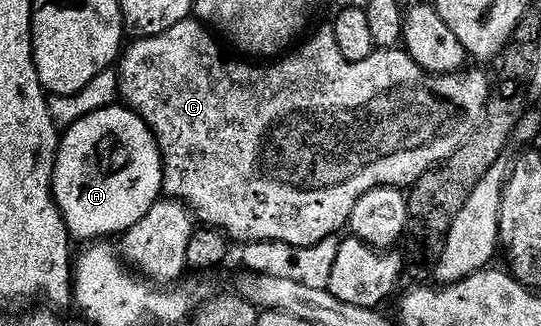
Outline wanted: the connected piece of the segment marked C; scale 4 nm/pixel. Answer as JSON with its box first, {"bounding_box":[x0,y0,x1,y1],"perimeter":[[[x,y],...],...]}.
{"bounding_box":[117,17,492,246],"perimeter":[[[189,17],[168,28],[168,32],[160,32],[151,38],[138,38],[131,46],[129,43],[117,63],[121,101],[137,112],[154,133],[161,154],[162,188],[165,197],[183,202],[203,227],[221,230],[227,239],[235,243],[279,242],[293,246],[311,246],[325,238],[335,237],[339,233],[337,230],[341,226],[343,229],[349,223],[352,208],[356,208],[356,200],[360,200],[360,196],[372,192],[377,186],[413,186],[420,180],[420,176],[424,176],[424,172],[434,170],[448,156],[452,156],[452,152],[456,152],[456,148],[460,148],[460,144],[464,144],[468,136],[472,136],[476,124],[480,124],[486,111],[492,81],[490,82],[489,76],[482,70],[466,68],[457,74],[430,74],[420,64],[416,64],[416,60],[406,55],[405,49],[402,48],[375,49],[374,54],[368,56],[368,60],[349,62],[344,60],[344,56],[340,56],[333,25],[326,24],[312,34],[289,52],[265,64],[255,64],[250,60],[233,62],[222,55],[222,50],[218,47],[219,39],[203,23]]]}

